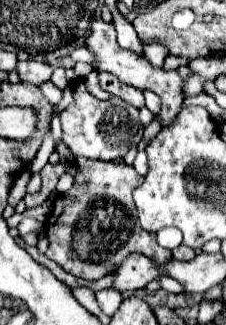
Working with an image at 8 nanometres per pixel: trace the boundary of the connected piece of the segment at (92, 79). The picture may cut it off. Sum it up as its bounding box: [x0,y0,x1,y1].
[86,70,112,98]

